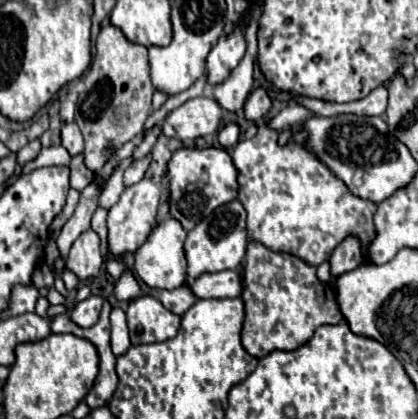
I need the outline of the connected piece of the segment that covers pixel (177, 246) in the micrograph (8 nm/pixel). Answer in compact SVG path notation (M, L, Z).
M174 218L156 224L148 240L134 254L134 274L152 288L174 290L186 282L186 258L184 258L184 240L186 230Z

